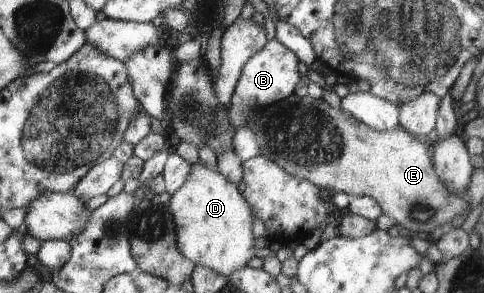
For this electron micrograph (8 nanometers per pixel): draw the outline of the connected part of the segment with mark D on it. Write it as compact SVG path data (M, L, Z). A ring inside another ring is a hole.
M205 164L193 165L186 183L171 194L171 210L177 225L179 250L197 266L231 276L256 257L254 247L255 213L239 185L221 174L218 169L208 169Z

